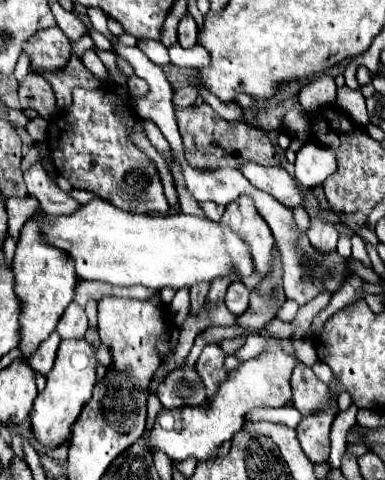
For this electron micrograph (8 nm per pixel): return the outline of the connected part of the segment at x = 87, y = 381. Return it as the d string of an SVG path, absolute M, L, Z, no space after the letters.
M85 339L83 341L61 341L55 365L47 375L47 385L37 395L33 403L33 411L31 411L31 429L33 429L35 439L41 445L53 449L69 439L71 425L79 417L79 411L83 409L83 405L91 399L91 391L97 383L95 365L97 365L95 351Z

